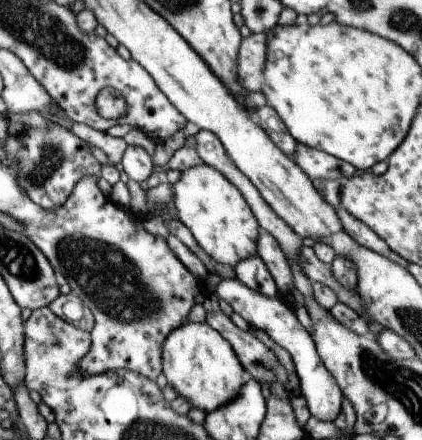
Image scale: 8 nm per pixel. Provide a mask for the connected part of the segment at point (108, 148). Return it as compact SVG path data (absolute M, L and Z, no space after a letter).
M71 120L70 123L70 131L90 146L100 148L112 165L116 165L121 160L124 150L128 147L124 138L112 137L106 132L93 130L84 123L72 122Z

